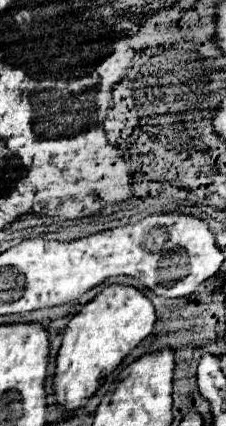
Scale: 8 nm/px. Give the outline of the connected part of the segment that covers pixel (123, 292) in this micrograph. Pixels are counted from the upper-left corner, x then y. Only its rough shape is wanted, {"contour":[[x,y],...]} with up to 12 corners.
{"contour":[[105,286],[65,328],[55,394],[87,404],[151,334],[137,288]]}

